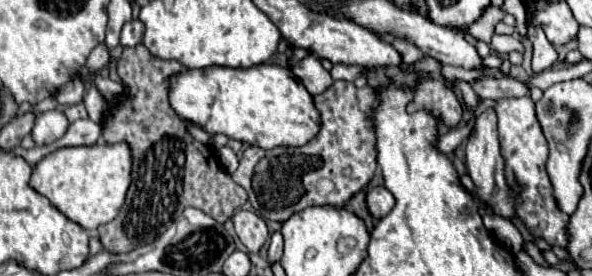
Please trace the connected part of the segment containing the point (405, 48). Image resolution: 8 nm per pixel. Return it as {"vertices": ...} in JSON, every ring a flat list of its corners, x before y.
{"vertices":[[381,35,385,41,389,41,391,45,395,45,395,49,403,55,403,61,405,63,413,63,413,61,417,61,417,59,421,59,423,57,423,53,415,47,415,45,411,45,411,43,407,43,407,41,401,41,401,39,395,39,395,37,391,37,391,35]]}

